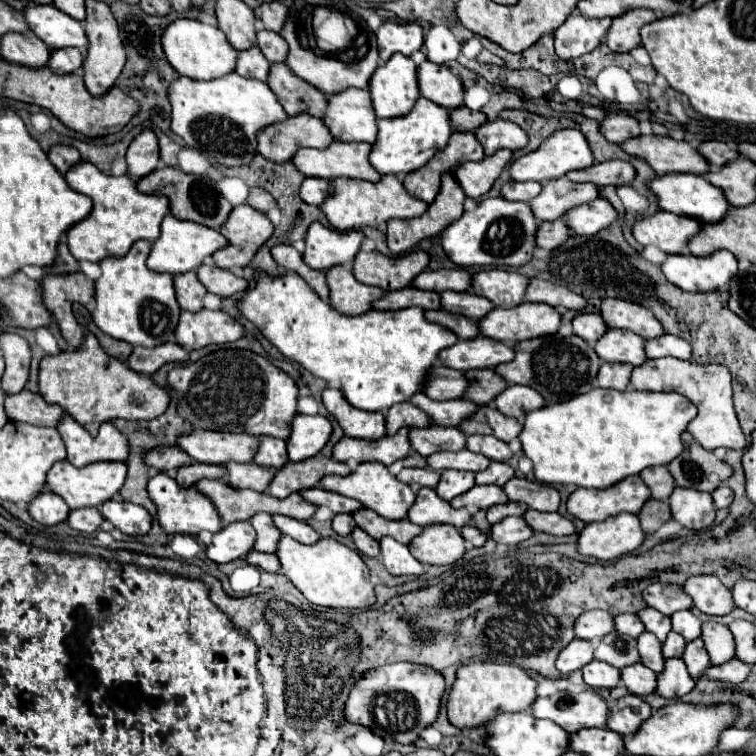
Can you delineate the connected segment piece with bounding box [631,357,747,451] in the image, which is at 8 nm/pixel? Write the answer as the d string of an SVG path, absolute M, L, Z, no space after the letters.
M661 357L661 359L647 359L645 363L633 367L631 373L631 385L633 389L649 389L649 391L675 391L689 401L695 403L699 409L695 421L687 425L687 431L693 435L693 439L703 449L717 449L717 447L729 447L729 449L743 449L747 445L745 435L739 427L733 401L731 401L731 371L725 365L697 365L691 361L681 361L675 357Z

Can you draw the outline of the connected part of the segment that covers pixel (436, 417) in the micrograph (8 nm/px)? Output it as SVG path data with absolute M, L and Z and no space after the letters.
M415 393L409 403L413 403L415 407L419 407L421 411L425 411L433 423L439 425L451 425L457 427L459 421L463 421L465 415L471 415L471 411L475 411L477 407L463 401L463 399L455 399L455 401L433 401L429 399L425 393Z

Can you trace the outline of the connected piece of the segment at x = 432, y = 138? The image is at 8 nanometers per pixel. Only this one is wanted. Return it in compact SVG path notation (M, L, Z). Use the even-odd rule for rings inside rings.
M421 97L419 103L415 103L415 109L407 117L397 117L391 121L379 119L377 125L379 135L377 141L373 143L369 161L381 175L395 175L400 182L403 182L411 171L417 171L423 165L427 165L427 161L449 143L449 137L455 131L451 125L449 111L427 101L425 97Z

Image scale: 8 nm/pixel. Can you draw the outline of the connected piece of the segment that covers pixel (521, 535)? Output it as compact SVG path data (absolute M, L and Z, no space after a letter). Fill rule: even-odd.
M505 517L503 521L491 525L489 537L495 543L503 545L517 545L533 535L533 529L523 521L523 517Z

